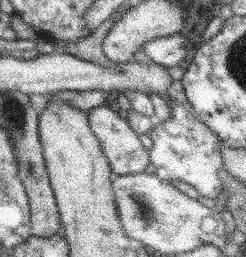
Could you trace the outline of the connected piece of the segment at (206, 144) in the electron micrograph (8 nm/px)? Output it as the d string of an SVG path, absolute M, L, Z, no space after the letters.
M169 97L170 117L157 121L146 134L152 147L148 149L149 163L154 166L154 175L165 182L182 181L194 187L198 195L214 199L220 193L221 185L217 173L222 167L219 148L220 140L196 117L188 102Z

